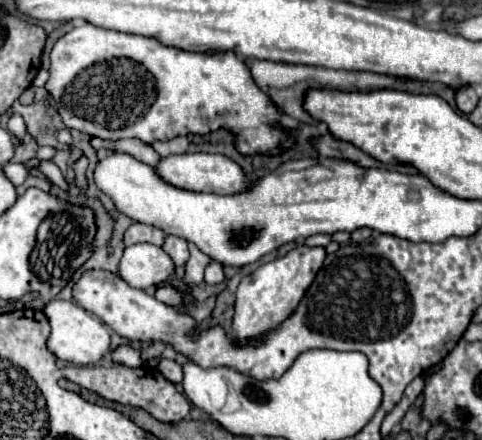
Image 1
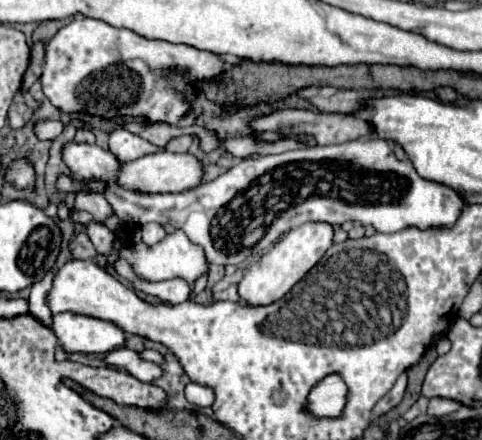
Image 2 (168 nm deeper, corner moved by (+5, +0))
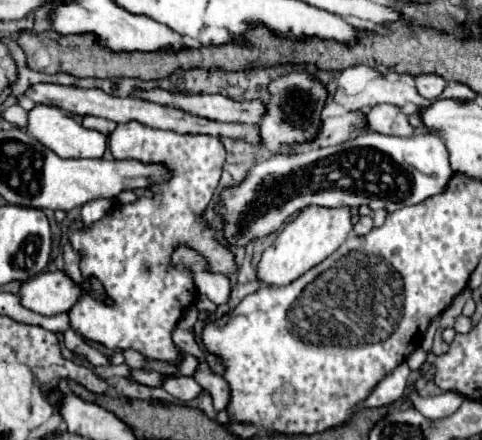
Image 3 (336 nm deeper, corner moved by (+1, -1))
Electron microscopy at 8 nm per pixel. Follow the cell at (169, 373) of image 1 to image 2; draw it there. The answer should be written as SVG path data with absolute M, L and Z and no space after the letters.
M188 383L184 391L186 391L186 399L198 407L206 407L212 403L212 393L202 395L202 385L198 385L198 383Z

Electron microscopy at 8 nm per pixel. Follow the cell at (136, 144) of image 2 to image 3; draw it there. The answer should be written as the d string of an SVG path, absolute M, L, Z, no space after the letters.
M136 120L118 124L116 130L108 136L108 146L116 160L138 160L144 164L162 164L164 168L168 168L170 176L162 182L162 190L150 190L152 196L138 196L130 204L116 202L110 208L110 212L102 220L94 222L92 226L84 226L84 224L70 226L68 240L72 244L72 248L80 254L82 278L88 278L88 276L98 278L104 286L104 296L110 300L110 304L108 304L100 298L94 298L90 292L82 292L80 300L70 308L70 326L82 338L100 342L108 350L134 348L148 360L162 360L162 362L178 364L182 360L182 356L180 356L180 350L172 342L172 330L180 322L184 310L188 310L194 304L196 286L192 282L190 270L174 268L174 264L172 264L174 248L180 244L194 248L206 260L210 272L220 272L230 278L238 270L232 248L228 248L226 242L220 240L218 234L202 218L218 188L220 176L222 176L222 166L226 160L226 150L224 150L224 144L220 142L220 138L216 138L216 136L176 134L172 130L158 130L158 128L144 126Z

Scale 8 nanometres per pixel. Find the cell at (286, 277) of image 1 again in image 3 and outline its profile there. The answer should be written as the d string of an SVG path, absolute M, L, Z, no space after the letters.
M308 206L296 218L292 218L286 228L278 234L276 242L262 254L258 264L258 278L272 286L284 286L326 260L348 236L352 230L352 214L348 206L342 208L324 208Z

